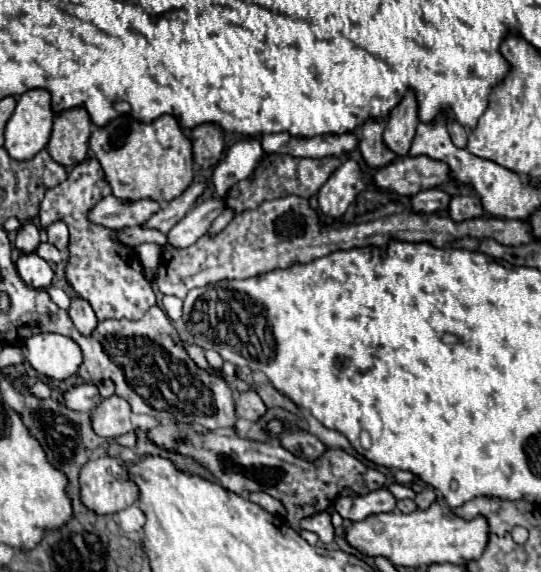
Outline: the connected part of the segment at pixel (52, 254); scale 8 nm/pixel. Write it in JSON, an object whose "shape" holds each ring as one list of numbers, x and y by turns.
{"shape":[[40,244,40,248,36,250,36,254,40,256,40,258,44,258,46,262,62,262,64,260,64,252,60,252,56,246,52,246,52,244]]}

